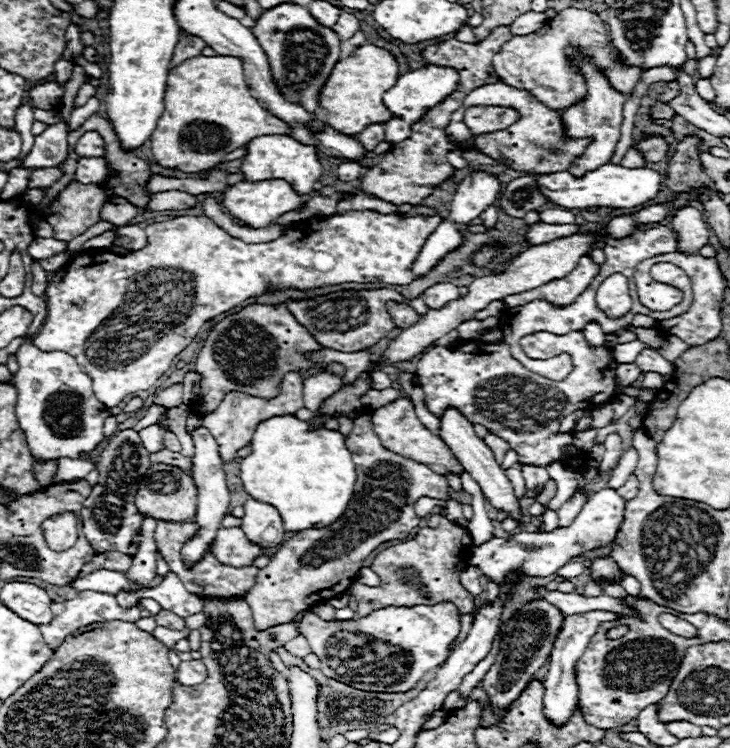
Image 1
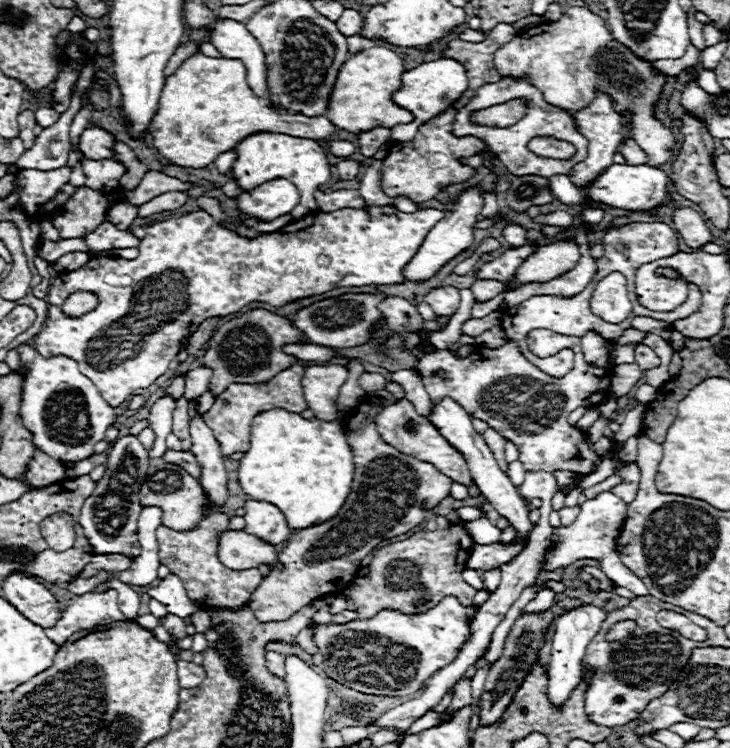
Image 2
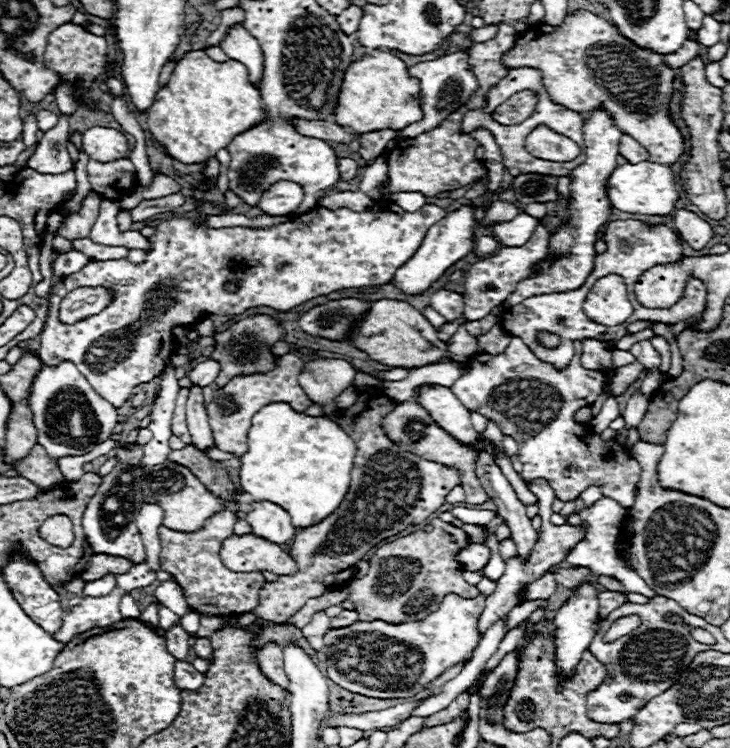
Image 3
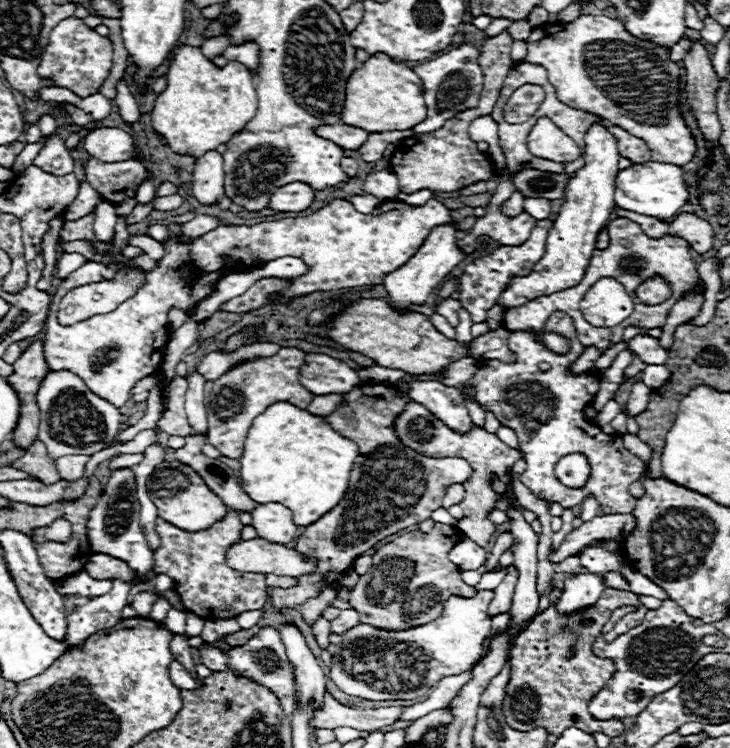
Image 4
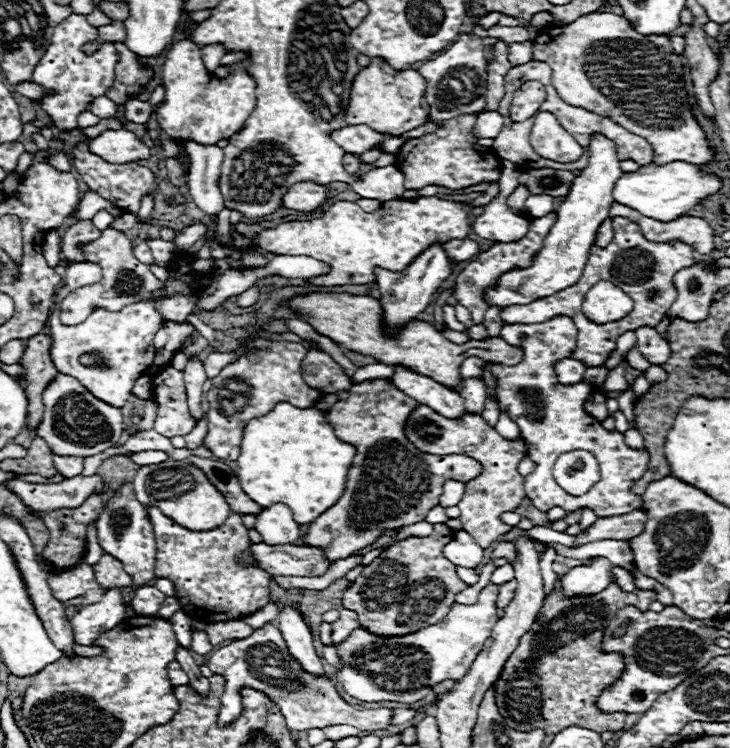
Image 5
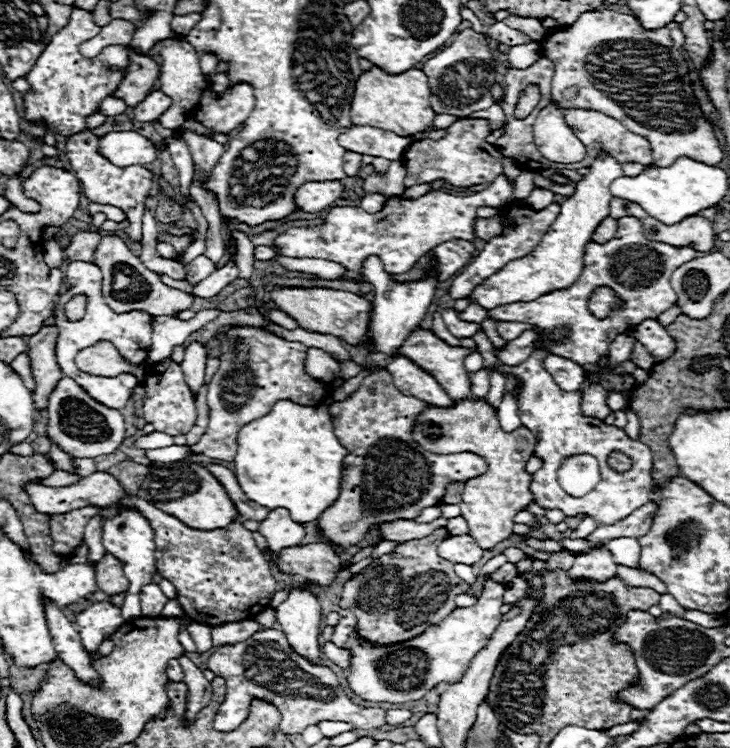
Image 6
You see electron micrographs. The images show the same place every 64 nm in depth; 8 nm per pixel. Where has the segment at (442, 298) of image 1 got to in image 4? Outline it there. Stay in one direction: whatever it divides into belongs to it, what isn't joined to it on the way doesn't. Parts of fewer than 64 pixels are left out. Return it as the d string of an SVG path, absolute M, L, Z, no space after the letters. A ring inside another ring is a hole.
M452 298L442 300L440 304L434 306L434 310L436 310L438 314L442 314L452 326L458 326L458 308L460 308L460 302Z

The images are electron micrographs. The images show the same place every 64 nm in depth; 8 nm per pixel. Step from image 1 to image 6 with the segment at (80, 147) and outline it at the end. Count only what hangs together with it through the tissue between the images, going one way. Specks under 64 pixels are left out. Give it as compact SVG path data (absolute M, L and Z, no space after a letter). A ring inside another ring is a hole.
M108 132L100 144L98 152L116 166L130 164L150 164L156 158L154 144L140 136L138 132Z

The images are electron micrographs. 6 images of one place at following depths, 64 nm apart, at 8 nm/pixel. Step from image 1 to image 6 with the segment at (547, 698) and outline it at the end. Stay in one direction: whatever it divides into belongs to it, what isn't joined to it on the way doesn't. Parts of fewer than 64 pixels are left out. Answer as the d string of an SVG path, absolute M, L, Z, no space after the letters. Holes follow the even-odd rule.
M596 550L592 554L578 556L574 568L568 570L570 578L578 580L596 580L596 582L606 582L608 578L616 576L616 562L612 560L608 550Z

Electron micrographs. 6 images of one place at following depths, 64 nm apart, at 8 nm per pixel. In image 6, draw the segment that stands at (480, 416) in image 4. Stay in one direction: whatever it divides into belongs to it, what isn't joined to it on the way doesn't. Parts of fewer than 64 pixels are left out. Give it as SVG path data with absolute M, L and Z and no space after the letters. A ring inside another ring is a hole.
M486 368L470 374L470 398L482 398L484 400L488 394L488 386L490 386L490 382L488 382L488 370Z

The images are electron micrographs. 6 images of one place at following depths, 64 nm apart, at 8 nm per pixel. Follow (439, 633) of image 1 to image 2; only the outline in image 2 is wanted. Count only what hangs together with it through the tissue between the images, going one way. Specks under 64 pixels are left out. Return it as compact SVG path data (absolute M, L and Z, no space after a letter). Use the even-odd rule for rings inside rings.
M448 596L444 598L438 606L426 610L426 612L420 612L420 614L402 614L402 612L396 612L396 610L382 610L378 612L376 616L372 618L366 618L366 620L352 620L352 622L346 622L346 624L314 624L312 620L308 622L308 626L314 628L314 644L318 646L318 652L326 656L326 662L328 666L324 666L324 674L340 684L346 684L348 688L354 688L354 690L360 690L364 694L388 694L388 696L410 696L410 694L416 694L420 690L420 686L436 672L440 670L442 666L446 666L448 662L452 662L452 656L456 656L456 652L460 650L460 646L464 644L464 640L470 636L470 628L468 628L468 622L466 618L468 616L474 616L474 608L464 608L456 598Z

